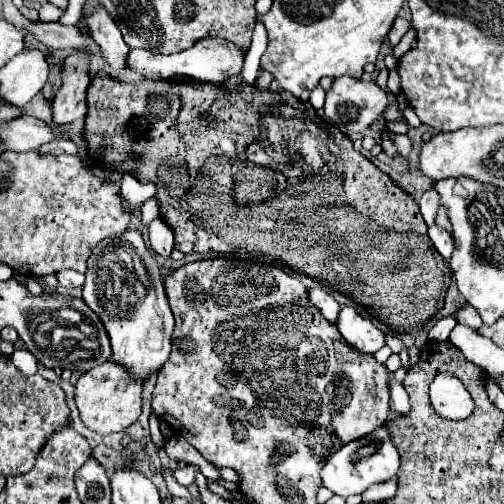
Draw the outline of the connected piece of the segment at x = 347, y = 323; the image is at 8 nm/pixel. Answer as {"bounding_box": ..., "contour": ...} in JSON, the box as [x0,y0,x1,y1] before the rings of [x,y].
{"bounding_box":[336,305,384,353],"contour":[[[340,305],[336,327],[340,335],[360,351],[376,353],[380,347],[384,347],[384,333],[350,305]]]}

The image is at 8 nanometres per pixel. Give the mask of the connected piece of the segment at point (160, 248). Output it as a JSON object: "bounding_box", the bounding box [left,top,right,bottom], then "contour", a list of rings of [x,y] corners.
{"bounding_box":[148,217,174,257],"contour":[[[156,217],[148,225],[148,231],[150,231],[152,249],[162,257],[170,257],[170,253],[174,249],[174,231],[172,231],[172,227],[162,217]]]}

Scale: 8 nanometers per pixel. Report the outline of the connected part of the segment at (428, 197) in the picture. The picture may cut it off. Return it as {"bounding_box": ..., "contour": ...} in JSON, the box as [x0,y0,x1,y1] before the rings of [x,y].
{"bounding_box":[420,189,440,225],"contour":[[[434,189],[424,191],[424,195],[420,199],[420,213],[422,213],[422,217],[424,217],[424,221],[428,225],[434,225],[438,209],[440,209],[440,195],[438,195],[438,191],[434,191]]]}

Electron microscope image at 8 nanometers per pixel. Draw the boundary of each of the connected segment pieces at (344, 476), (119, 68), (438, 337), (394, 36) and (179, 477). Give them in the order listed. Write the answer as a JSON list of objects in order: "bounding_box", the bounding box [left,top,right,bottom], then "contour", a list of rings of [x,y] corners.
[{"bounding_box":[322,427,400,497],"contour":[[[382,427],[382,429],[374,431],[374,435],[366,435],[358,441],[344,445],[340,451],[336,451],[326,461],[326,467],[322,469],[322,483],[332,493],[342,495],[342,497],[362,495],[370,485],[398,479],[398,469],[400,469],[400,453],[392,445],[386,427]]]},{"bounding_box":[86,5,130,73],"contour":[[[98,5],[96,11],[86,17],[86,23],[90,27],[92,39],[98,43],[102,59],[112,69],[112,73],[128,71],[128,51],[130,47],[124,43],[120,29],[116,23],[106,15],[106,11]]]},{"bounding_box":[428,317,456,341],"contour":[[[442,317],[432,327],[432,331],[428,333],[428,339],[432,339],[432,341],[446,341],[448,335],[450,335],[450,331],[454,329],[454,325],[456,325],[456,319],[454,317]]]},{"bounding_box":[388,17,412,47],"contour":[[[398,17],[396,21],[394,21],[394,25],[392,25],[392,29],[390,29],[390,33],[388,33],[388,39],[390,39],[390,45],[394,47],[394,45],[398,45],[398,41],[408,33],[408,29],[412,27],[412,23],[408,21],[408,19],[404,19],[404,17]]]},{"bounding_box":[174,465,196,487],"contour":[[[186,465],[184,469],[176,469],[176,471],[174,471],[174,479],[176,479],[180,485],[184,485],[184,487],[188,487],[190,483],[194,483],[194,477],[196,477],[196,469],[194,469],[192,465]]]}]

